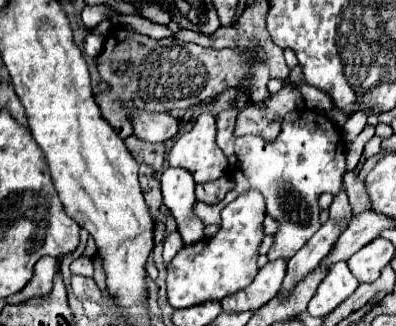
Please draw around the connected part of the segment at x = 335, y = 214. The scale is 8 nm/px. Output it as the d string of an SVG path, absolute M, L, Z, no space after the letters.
M345 184L341 186L341 190L335 194L335 200L329 208L329 216L331 218L345 218L345 222L351 220L351 206L347 200L347 192L345 192Z

